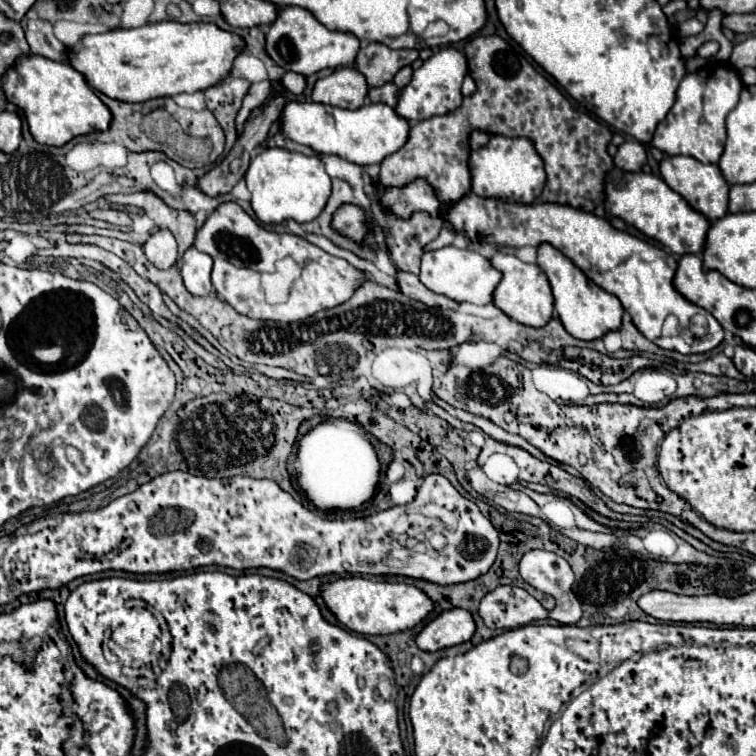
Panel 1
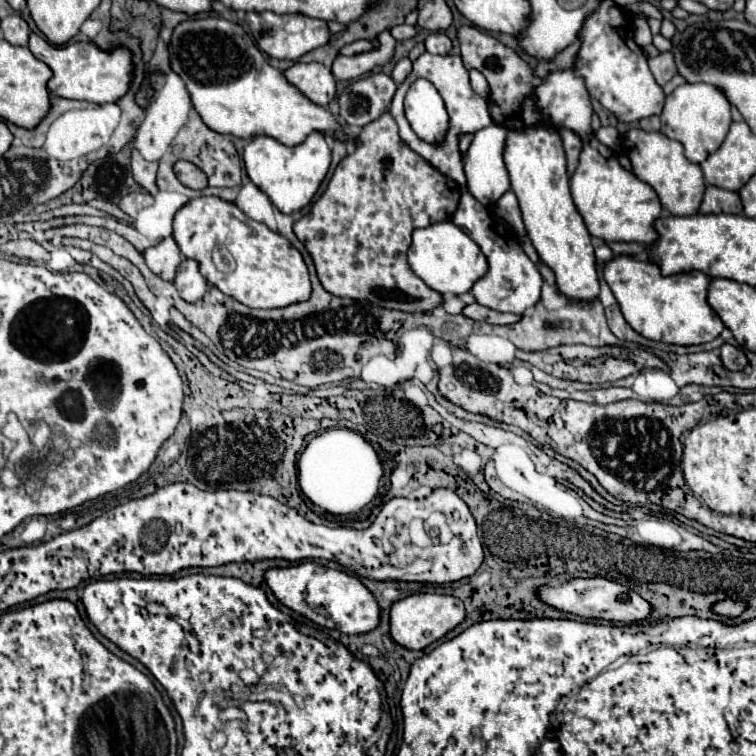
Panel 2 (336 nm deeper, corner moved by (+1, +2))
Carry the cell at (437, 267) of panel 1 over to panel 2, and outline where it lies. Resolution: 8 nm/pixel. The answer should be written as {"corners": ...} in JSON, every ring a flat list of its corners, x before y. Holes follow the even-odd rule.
{"corners":[[452,221,434,223,412,233,412,245,408,249,408,263,412,271,434,291,442,295,462,295,472,289,472,285,482,279,488,271,488,261,480,247]]}

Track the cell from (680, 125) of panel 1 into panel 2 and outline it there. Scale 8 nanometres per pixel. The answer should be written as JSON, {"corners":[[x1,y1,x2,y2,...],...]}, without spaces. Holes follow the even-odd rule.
{"corners":[[684,83,666,97,666,105,660,119,662,119,660,133,674,141,680,141,684,145,686,157,692,163,702,163,708,155,712,155,720,147,720,143,728,133,728,127,732,123,730,101,726,99,724,91,714,85]]}

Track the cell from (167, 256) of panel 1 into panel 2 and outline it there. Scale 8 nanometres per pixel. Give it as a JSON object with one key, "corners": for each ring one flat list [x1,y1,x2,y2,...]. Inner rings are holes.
{"corners":[[168,237,164,241,160,241,154,247,148,247,144,253,144,259,150,267,150,271,154,271,158,277,166,279,166,281,174,281,176,269,180,265,180,249,174,241,174,237]]}

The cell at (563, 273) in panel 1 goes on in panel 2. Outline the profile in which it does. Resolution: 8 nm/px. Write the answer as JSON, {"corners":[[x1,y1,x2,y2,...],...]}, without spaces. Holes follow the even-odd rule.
{"corners":[[532,127,532,131,508,131,504,163,510,173,512,191,520,201,526,233,532,239,540,261,554,271,556,287,564,297,590,303,600,293,598,267,590,233,570,195,566,157,558,131,546,127]]}

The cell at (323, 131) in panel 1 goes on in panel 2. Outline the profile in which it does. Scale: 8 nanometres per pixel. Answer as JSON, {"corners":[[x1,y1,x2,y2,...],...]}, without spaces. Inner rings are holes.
{"corners":[[216,17,188,19,174,29,172,47,172,69,184,79,192,105,202,121,216,133,244,139,266,135,290,147,304,143,304,139,314,131,344,143,352,139,330,107,312,103,300,89,292,87,278,69,266,63,240,25],[220,29,224,29,222,37]]}

